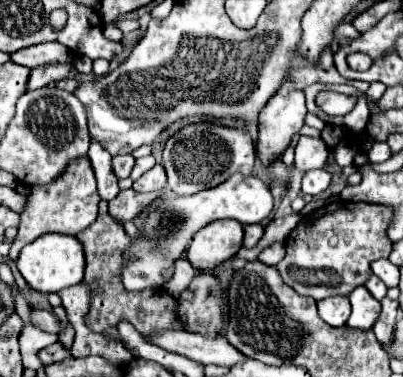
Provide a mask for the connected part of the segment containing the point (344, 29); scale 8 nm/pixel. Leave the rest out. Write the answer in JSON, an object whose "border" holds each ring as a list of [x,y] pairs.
{"border":[[[343,22],[341,23],[339,26],[337,26],[336,30],[335,30],[335,36],[334,39],[332,40],[332,44],[330,46],[332,53],[336,54],[336,52],[338,51],[339,48],[339,40],[342,37],[347,37],[347,38],[351,38],[351,39],[356,39],[358,37],[360,37],[360,32],[358,32],[356,30],[356,28],[354,28],[354,26],[352,26],[351,23],[349,22]]]}

